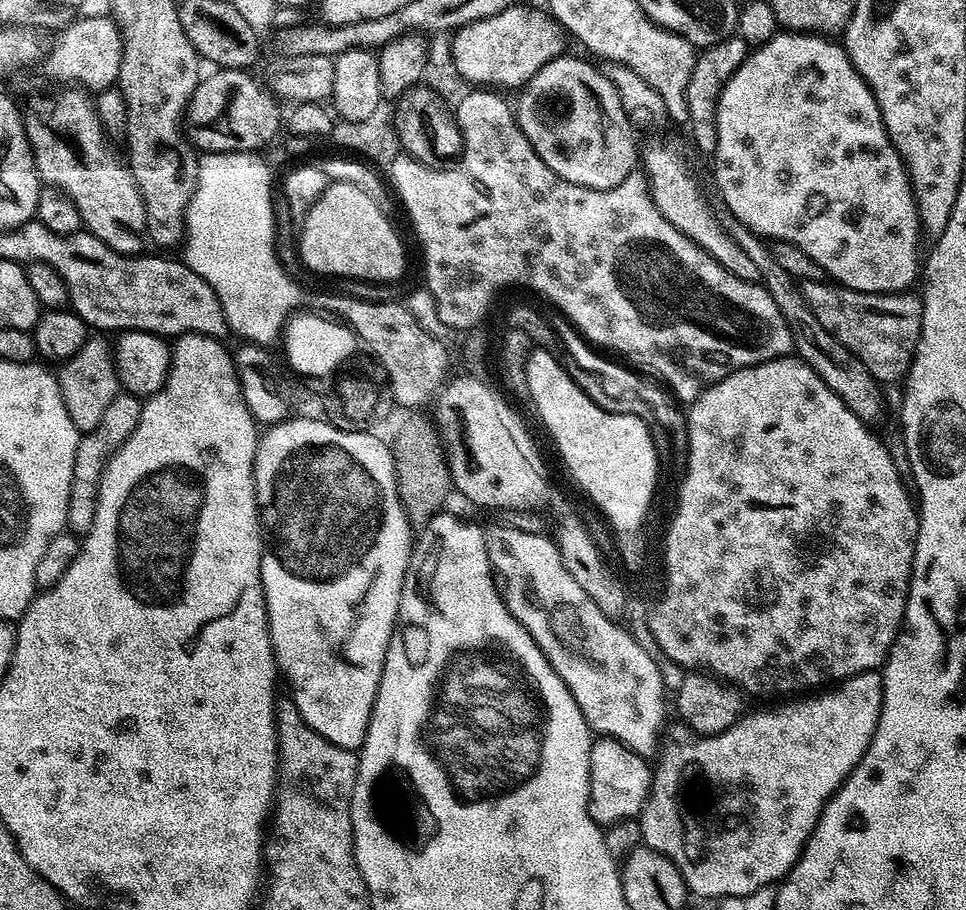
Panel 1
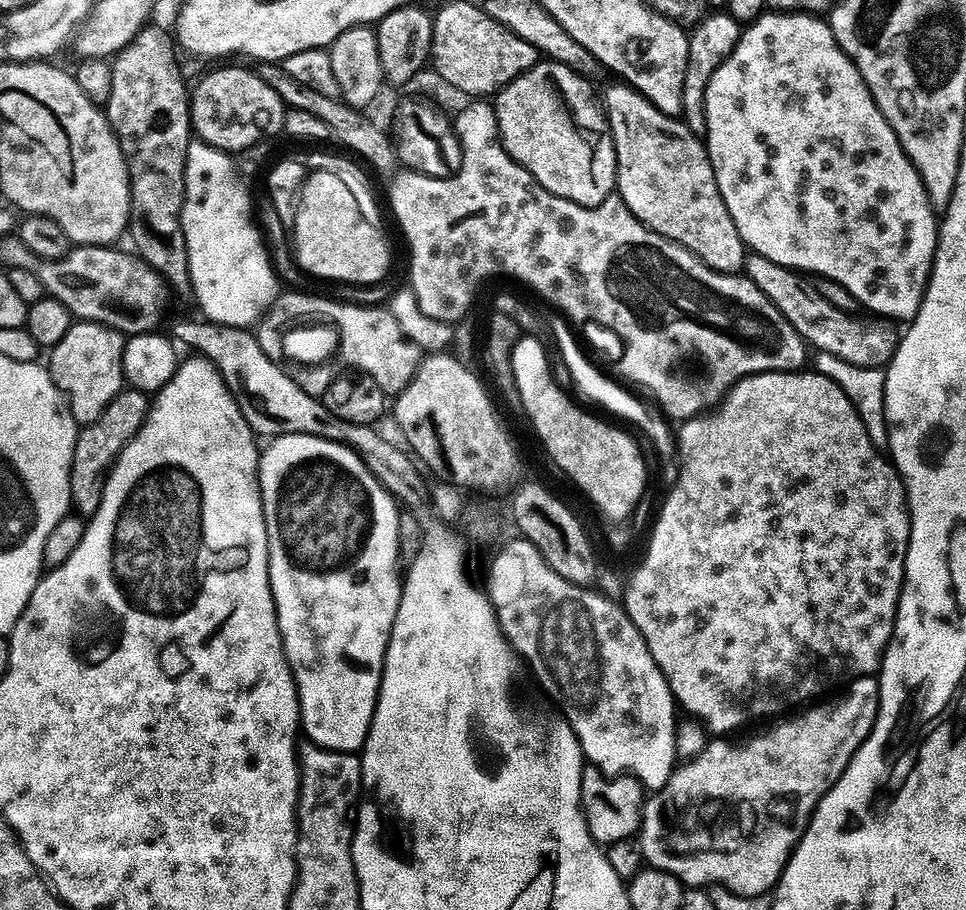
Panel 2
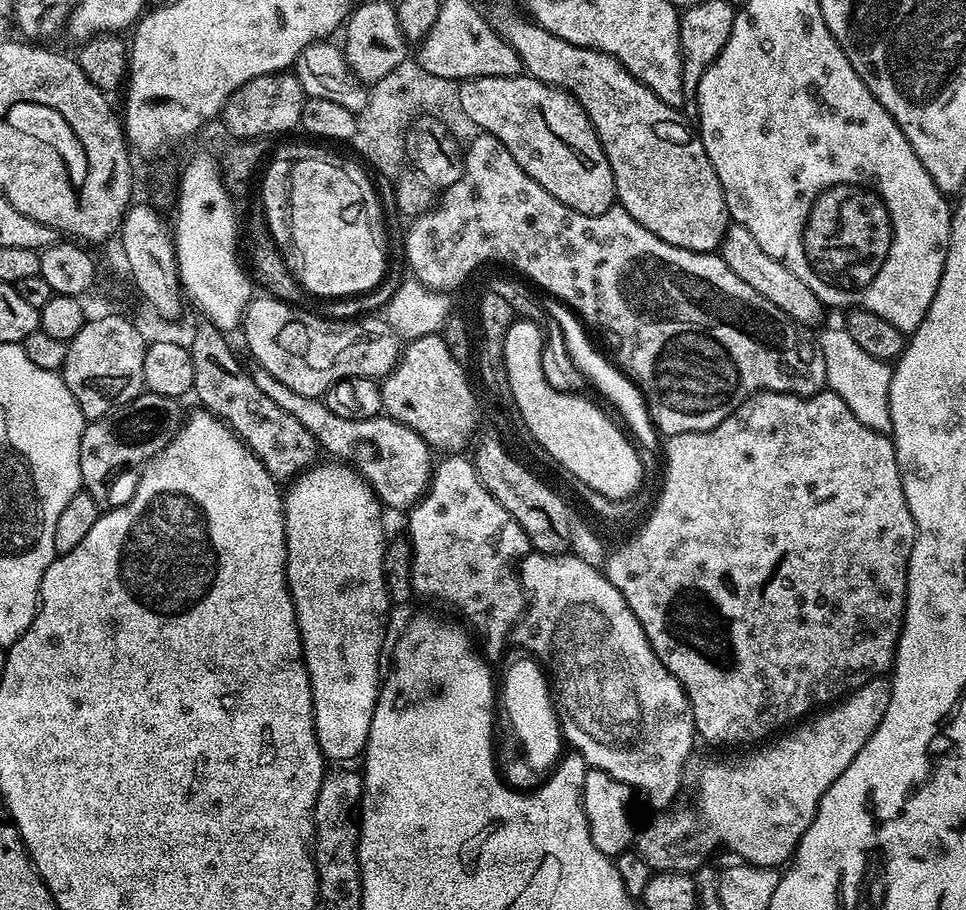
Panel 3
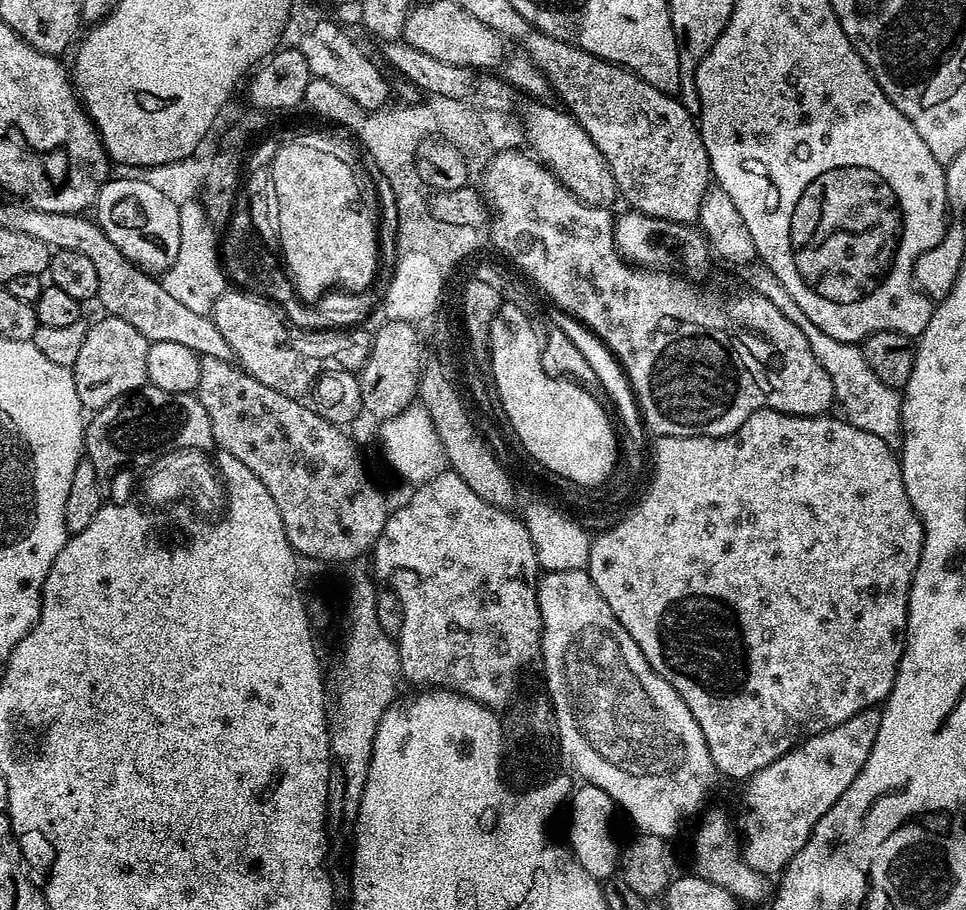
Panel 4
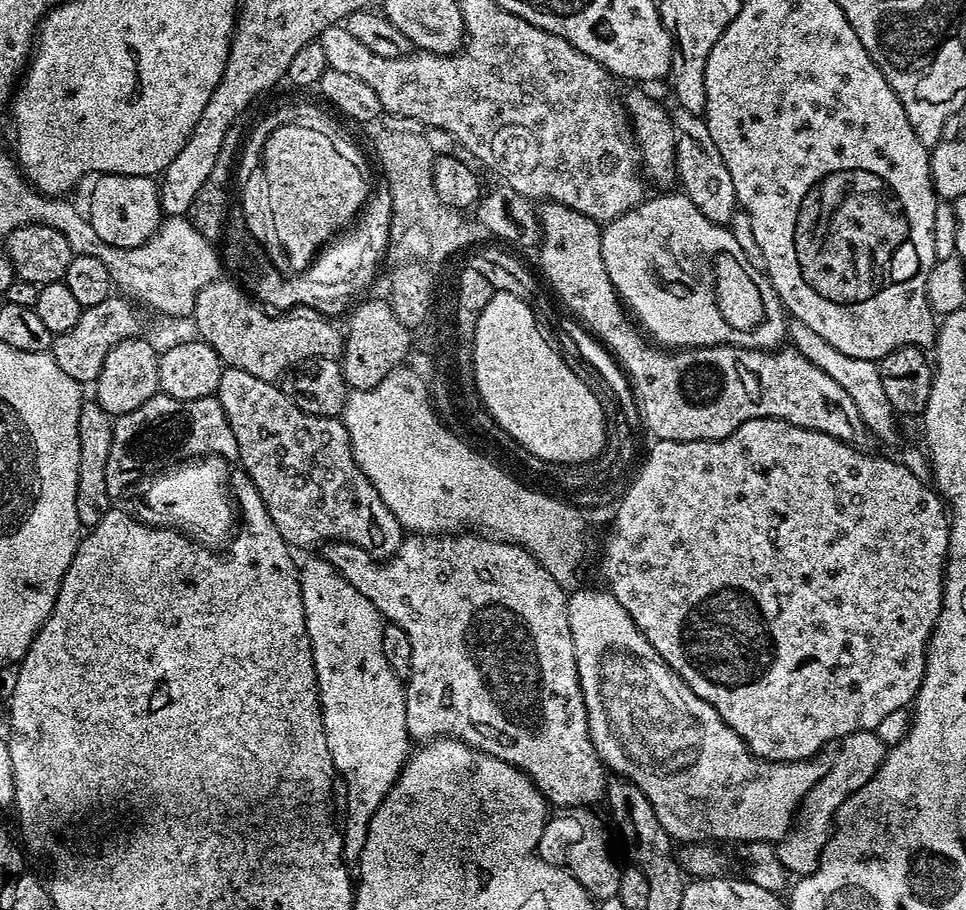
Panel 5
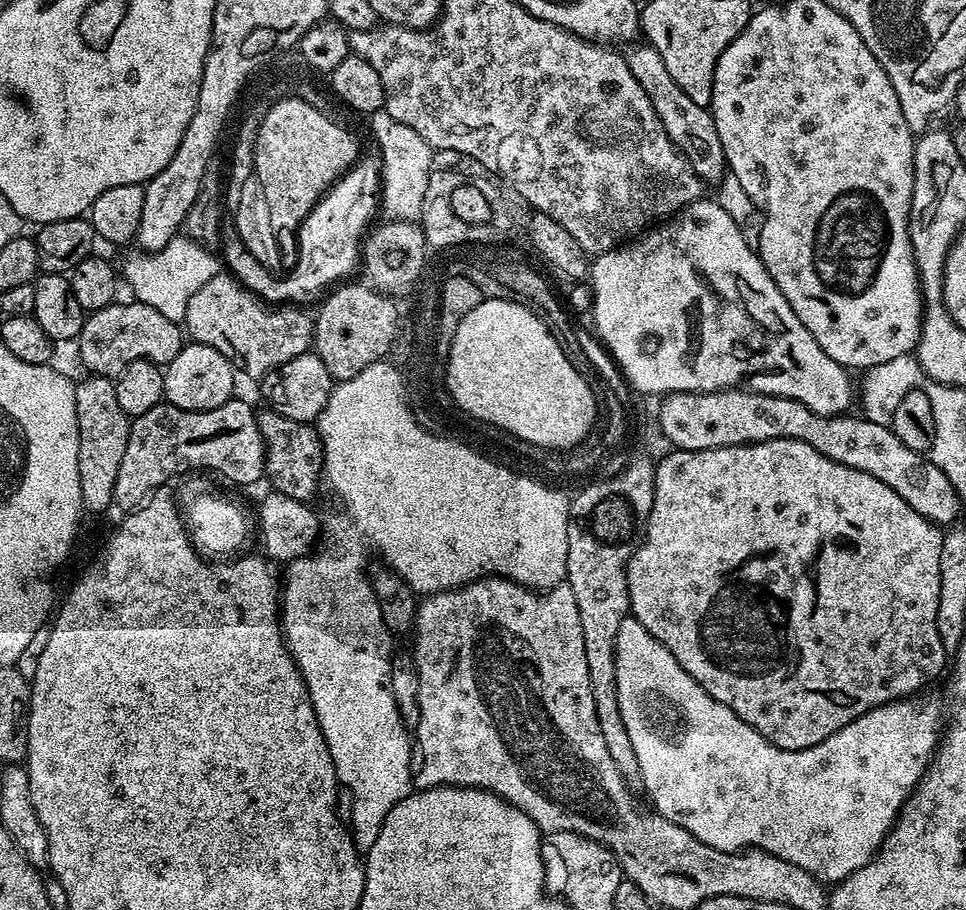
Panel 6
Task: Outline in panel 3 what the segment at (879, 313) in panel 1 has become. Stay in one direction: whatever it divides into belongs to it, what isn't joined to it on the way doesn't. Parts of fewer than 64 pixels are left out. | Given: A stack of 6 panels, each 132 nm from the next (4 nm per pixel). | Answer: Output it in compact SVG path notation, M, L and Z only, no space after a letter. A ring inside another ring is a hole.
M735 222L729 223L724 241L720 243L718 255L726 262L726 266L730 266L730 270L734 270L734 274L738 274L738 278L742 278L742 282L754 286L754 290L758 290L758 294L762 294L762 298L774 302L774 306L778 306L778 310L782 310L791 320L795 320L797 325L808 326L804 324L820 323L823 325L825 323L823 320L826 309L820 303L819 298L804 282L794 278L794 274L790 274L790 270L786 270L786 266L782 266L782 262L770 258L770 254L766 254L766 250L762 250L762 246L758 246L754 234L750 234L750 230L746 230L746 226Z

